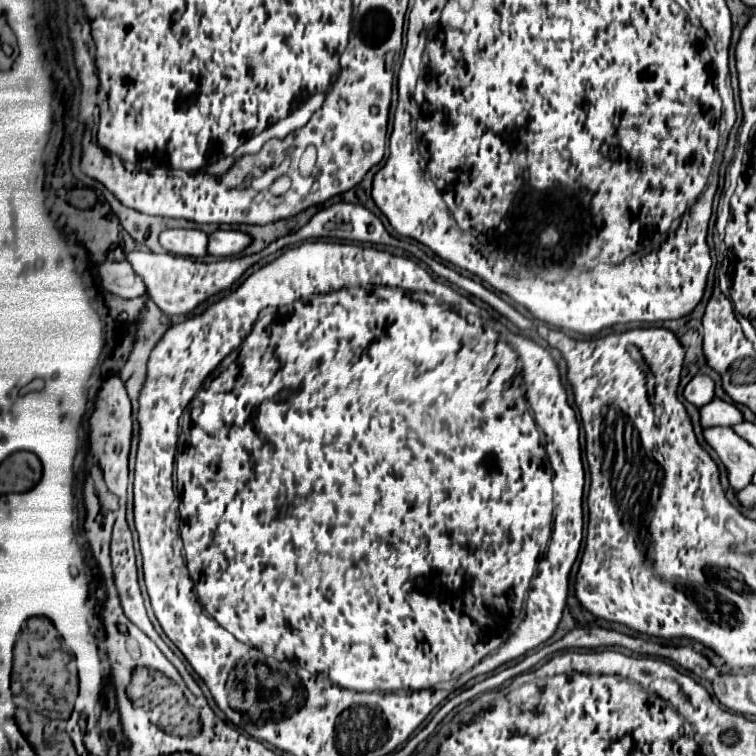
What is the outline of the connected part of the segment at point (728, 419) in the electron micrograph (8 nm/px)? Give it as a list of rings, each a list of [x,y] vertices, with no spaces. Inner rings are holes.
[[[713,398],[709,404],[699,408],[701,414],[701,426],[733,426],[737,422],[743,422],[743,414],[729,402],[723,402],[719,398]]]

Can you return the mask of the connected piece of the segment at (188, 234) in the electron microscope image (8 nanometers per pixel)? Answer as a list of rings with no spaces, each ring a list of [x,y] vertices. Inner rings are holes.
[[[163,230],[159,244],[177,256],[199,258],[207,254],[207,234],[201,230]]]

